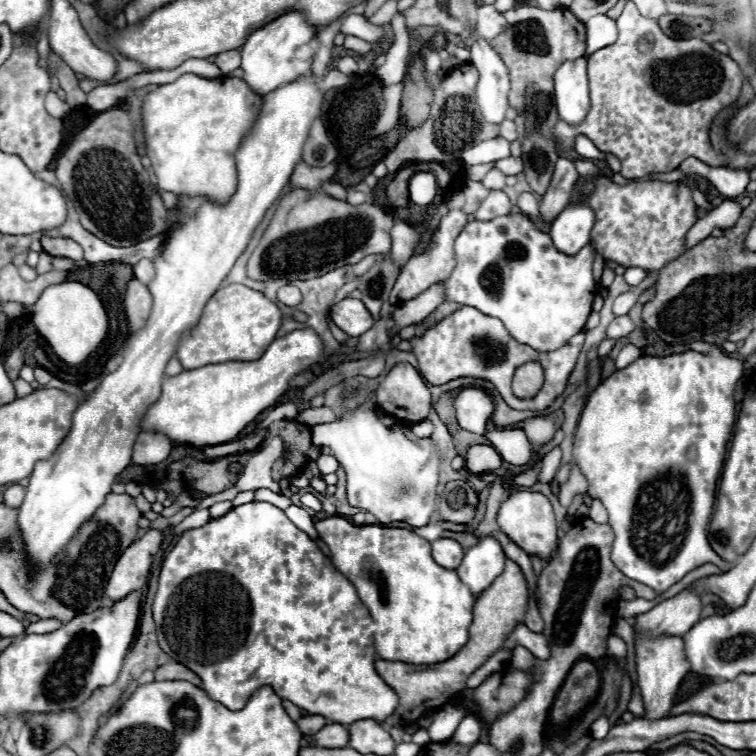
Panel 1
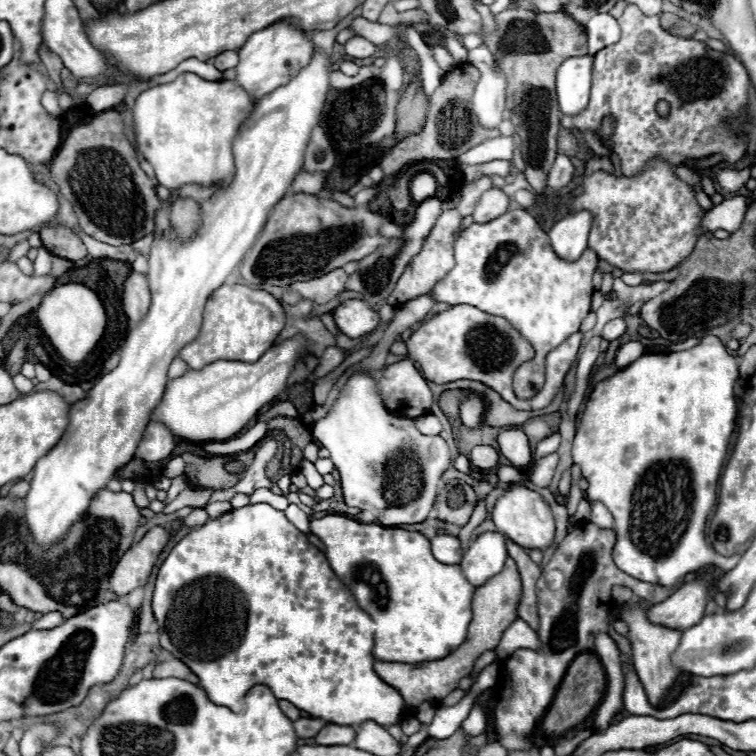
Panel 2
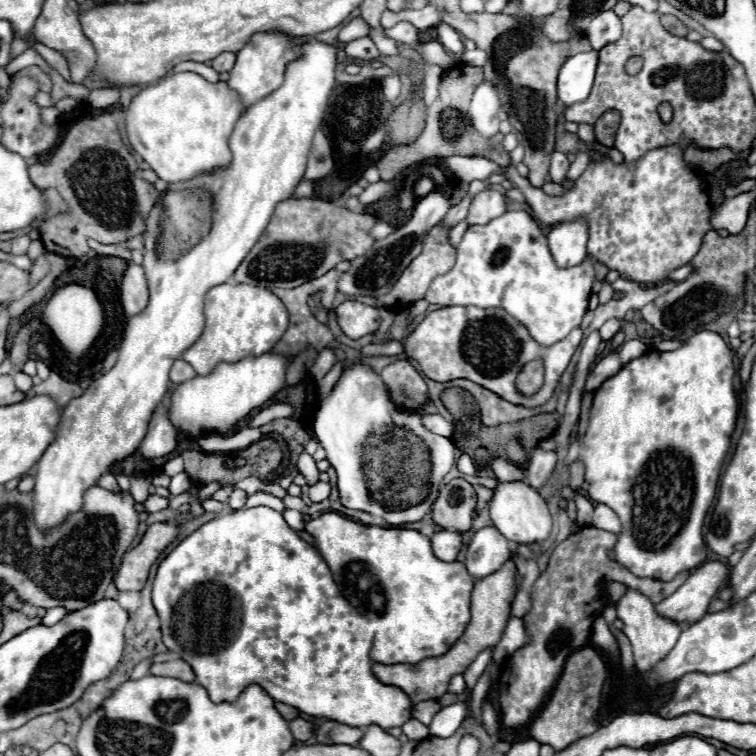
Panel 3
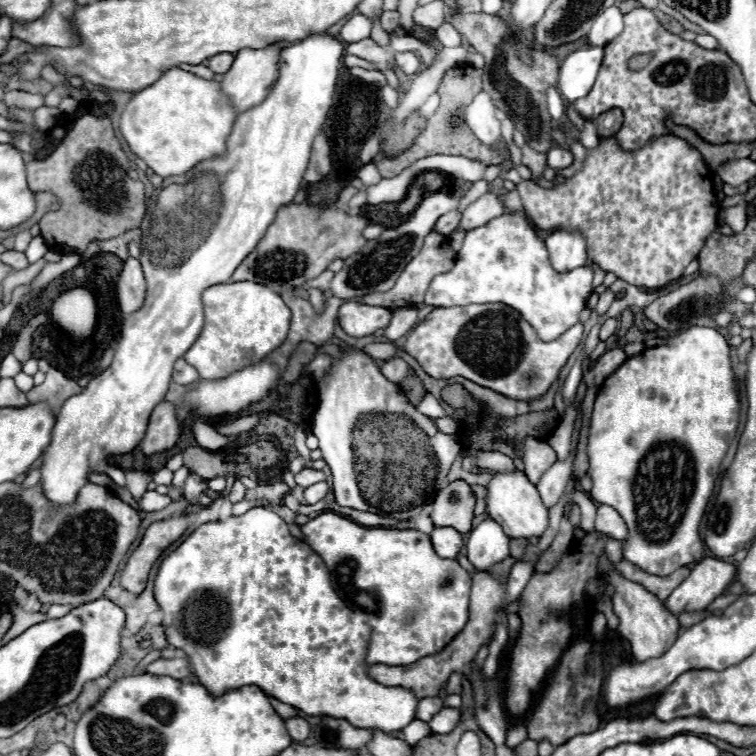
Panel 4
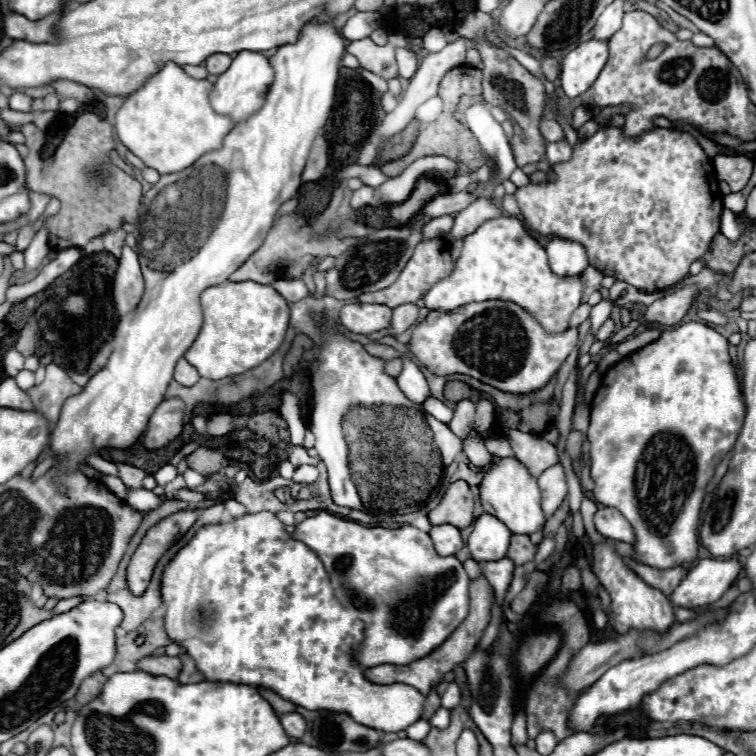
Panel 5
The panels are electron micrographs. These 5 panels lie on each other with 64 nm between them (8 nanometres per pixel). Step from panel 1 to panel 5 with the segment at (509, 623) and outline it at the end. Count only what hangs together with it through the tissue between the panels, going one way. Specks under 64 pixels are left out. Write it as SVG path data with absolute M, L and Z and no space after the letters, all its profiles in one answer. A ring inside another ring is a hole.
M484 576L478 578L478 580L472 580L470 582L470 612L468 612L468 616L436 650L432 650L428 656L418 658L418 660L414 660L414 662L410 662L406 666L380 664L380 666L374 666L374 668L366 668L364 676L370 682L374 682L374 684L396 684L396 682L402 682L402 684L410 684L410 686L418 688L422 694L428 694L430 688L446 672L450 672L454 666L462 664L470 656L470 650L474 650L474 646L480 642L482 632L484 632L484 628L490 622L490 608L492 608L492 586L488 584L488 580Z

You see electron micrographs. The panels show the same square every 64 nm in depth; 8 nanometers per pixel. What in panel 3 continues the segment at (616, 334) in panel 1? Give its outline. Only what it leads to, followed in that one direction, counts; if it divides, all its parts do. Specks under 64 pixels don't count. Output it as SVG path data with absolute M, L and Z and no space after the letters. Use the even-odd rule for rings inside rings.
M618 318L608 320L608 322L600 328L600 336L602 336L602 340L610 340L610 338L614 338L614 334L616 334L620 328L622 328L622 322L620 322Z

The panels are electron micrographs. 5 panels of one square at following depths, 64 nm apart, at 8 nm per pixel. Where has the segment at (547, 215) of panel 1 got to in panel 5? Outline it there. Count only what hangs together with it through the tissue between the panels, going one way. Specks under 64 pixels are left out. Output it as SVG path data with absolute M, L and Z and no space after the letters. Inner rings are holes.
M560 140L560 142L548 142L546 144L546 156L548 156L548 162L550 164L558 164L558 162L564 162L572 156L572 148L566 140Z

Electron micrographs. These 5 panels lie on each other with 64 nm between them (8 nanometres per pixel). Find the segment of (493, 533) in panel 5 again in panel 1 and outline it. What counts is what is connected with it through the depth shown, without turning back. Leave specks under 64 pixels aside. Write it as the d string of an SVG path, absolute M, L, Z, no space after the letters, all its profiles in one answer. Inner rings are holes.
M486 536L468 548L456 572L460 580L470 586L472 594L478 596L482 590L486 590L486 586L490 586L490 582L494 582L498 574L502 574L504 562L506 556L500 542L494 536Z

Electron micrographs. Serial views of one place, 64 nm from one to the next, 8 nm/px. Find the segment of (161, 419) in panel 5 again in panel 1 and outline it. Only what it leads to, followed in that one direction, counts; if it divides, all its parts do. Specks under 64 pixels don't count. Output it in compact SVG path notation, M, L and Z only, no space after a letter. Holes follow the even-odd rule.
M140 432L134 452L132 452L132 464L158 464L168 458L172 450L172 440L166 434L160 432Z

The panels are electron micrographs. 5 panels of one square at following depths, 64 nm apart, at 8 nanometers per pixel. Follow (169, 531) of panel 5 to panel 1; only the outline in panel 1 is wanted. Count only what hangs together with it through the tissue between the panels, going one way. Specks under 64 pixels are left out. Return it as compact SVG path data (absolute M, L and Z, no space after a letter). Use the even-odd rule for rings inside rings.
M148 530L140 540L136 540L128 550L122 554L122 558L116 562L108 586L106 596L116 600L122 600L130 592L146 586L146 578L152 566L154 554L160 550L160 544L164 540L164 534L160 530Z

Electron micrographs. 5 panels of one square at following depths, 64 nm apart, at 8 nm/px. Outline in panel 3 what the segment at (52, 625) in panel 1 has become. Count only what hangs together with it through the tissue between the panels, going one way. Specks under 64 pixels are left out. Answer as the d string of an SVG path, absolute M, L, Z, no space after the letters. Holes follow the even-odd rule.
M56 606L56 608L48 608L46 616L42 618L42 624L46 624L46 626L52 626L54 622L60 622L60 620L62 620L66 614L68 614L68 610L66 610L66 608L62 608L62 606Z

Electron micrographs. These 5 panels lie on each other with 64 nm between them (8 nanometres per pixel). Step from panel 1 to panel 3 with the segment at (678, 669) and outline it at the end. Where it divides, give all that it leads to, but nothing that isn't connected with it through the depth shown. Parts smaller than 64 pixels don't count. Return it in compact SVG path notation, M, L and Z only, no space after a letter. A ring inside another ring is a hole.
M626 586L626 594L616 602L616 612L618 612L618 618L624 622L622 632L628 636L634 648L634 662L638 670L650 670L654 662L662 660L674 648L674 642L678 640L678 634L682 632L680 624L660 616L654 608L654 602L630 586Z

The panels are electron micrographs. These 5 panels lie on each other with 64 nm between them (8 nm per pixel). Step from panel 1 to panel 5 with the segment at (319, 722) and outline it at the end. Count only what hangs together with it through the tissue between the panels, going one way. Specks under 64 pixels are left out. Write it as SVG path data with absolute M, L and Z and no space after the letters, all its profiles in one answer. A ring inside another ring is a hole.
M288 712L288 714L280 714L280 722L286 730L288 736L294 736L294 738L302 738L304 730L306 730L306 722L304 718L298 714L298 712Z

